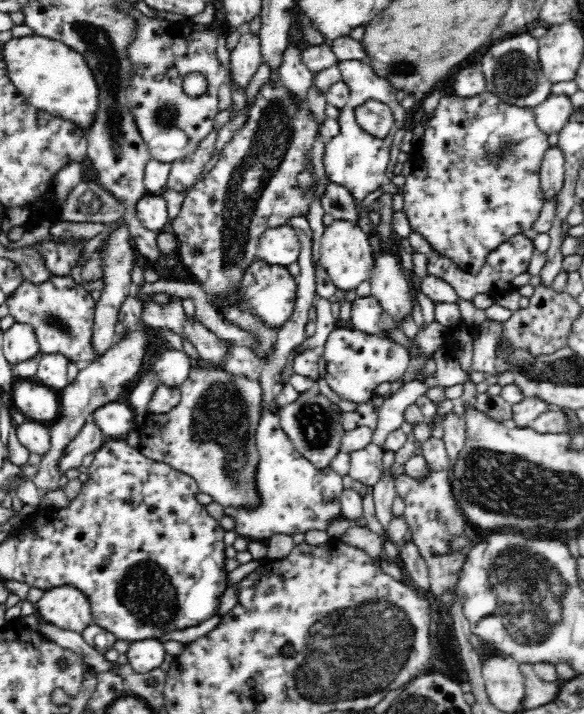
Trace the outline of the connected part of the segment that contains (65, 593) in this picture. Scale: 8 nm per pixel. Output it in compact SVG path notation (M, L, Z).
M70 584L44 590L36 610L46 621L78 632L96 623L86 594Z

